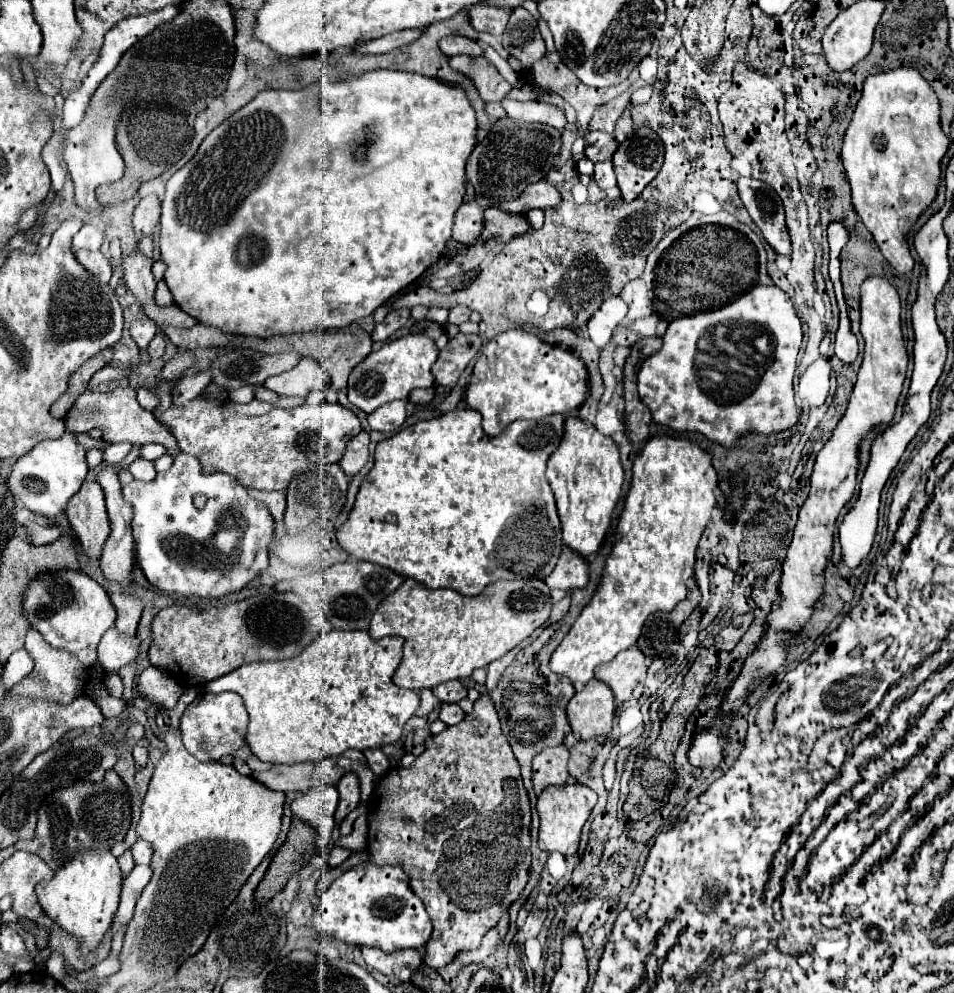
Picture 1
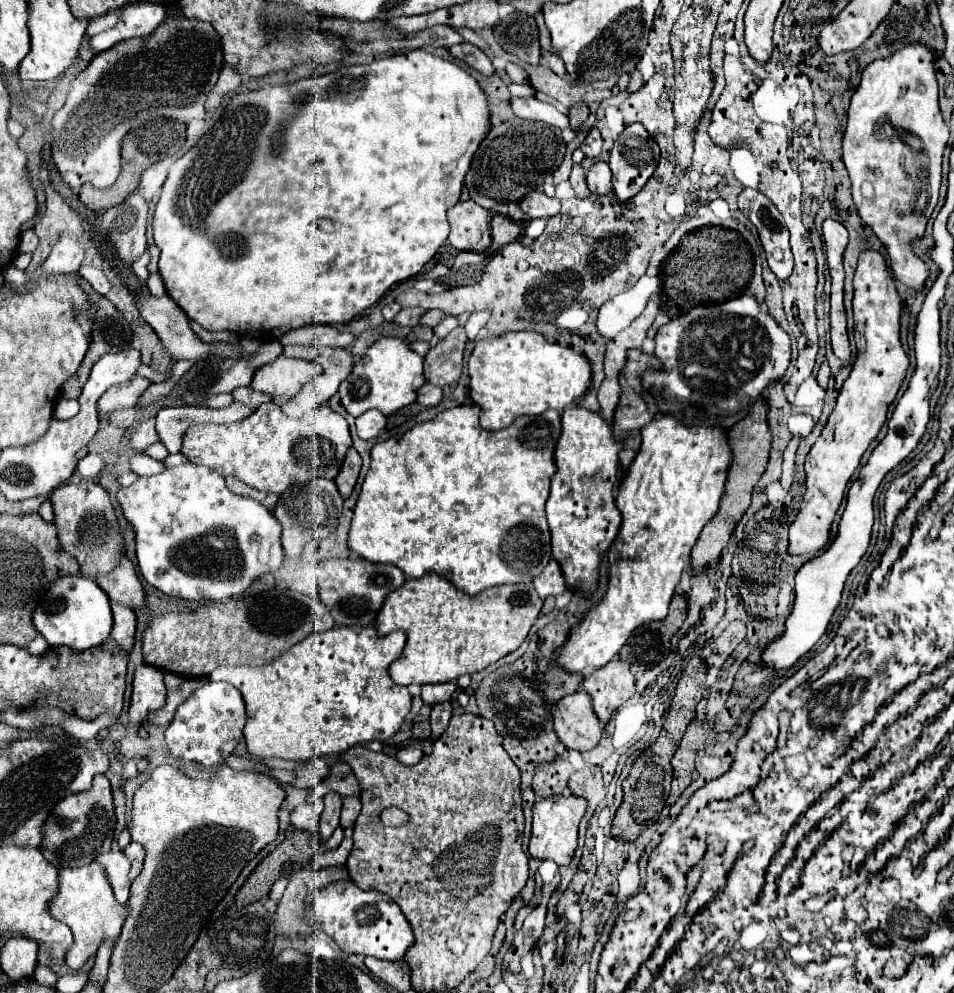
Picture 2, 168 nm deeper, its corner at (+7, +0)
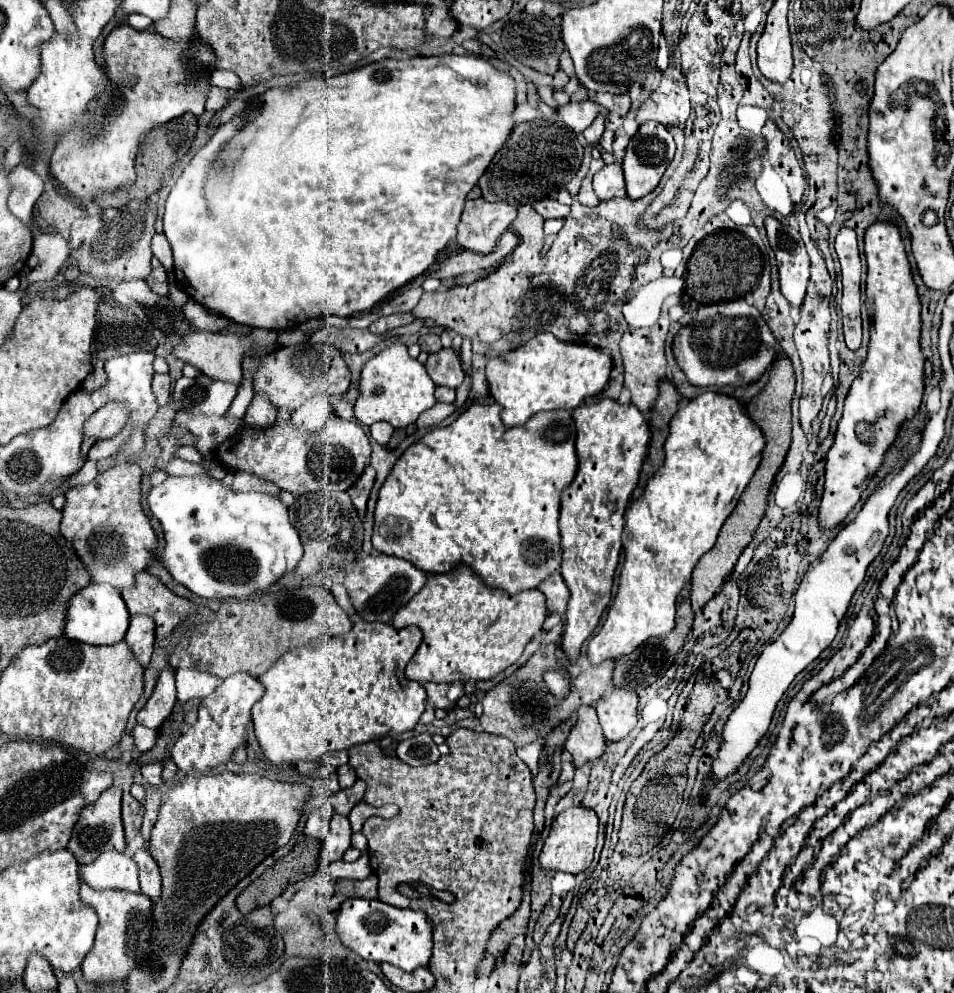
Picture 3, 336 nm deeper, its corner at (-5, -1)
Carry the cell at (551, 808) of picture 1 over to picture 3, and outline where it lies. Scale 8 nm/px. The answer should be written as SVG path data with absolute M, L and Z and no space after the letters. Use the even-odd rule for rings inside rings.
M570 806L564 812L560 812L550 826L550 832L544 840L542 852L540 852L540 866L544 870L562 870L570 874L584 872L592 858L596 848L596 832L598 832L598 816L592 808L586 806Z

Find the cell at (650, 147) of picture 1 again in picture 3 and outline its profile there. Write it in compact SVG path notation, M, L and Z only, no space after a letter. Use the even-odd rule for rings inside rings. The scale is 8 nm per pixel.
M650 120L638 128L638 132L630 138L630 144L626 146L626 156L622 162L624 178L626 178L626 190L628 190L628 196L632 200L644 198L646 194L650 194L660 184L666 166L674 158L674 150L676 150L676 144L674 144L670 132L662 124Z

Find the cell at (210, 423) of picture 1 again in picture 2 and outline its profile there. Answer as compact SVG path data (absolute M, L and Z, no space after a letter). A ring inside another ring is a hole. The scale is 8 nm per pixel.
M264 403L244 421L228 425L194 425L186 431L182 453L196 465L210 467L220 475L234 475L250 487L282 493L294 483L316 477L334 479L352 447L348 423L328 405L316 407L300 419L282 413L278 405Z

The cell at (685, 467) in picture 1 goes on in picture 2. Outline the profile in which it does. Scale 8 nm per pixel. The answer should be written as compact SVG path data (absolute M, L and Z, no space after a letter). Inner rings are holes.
M662 415L642 429L642 447L632 461L616 495L616 507L622 513L620 533L608 549L610 561L610 585L602 601L588 611L582 623L570 633L568 641L556 649L554 663L570 673L590 673L612 661L622 649L630 633L648 621L660 621L668 613L674 587L680 583L680 575L690 561L690 551L704 529L714 517L724 495L728 481L728 469L732 463L732 447L720 427L686 425L672 415Z

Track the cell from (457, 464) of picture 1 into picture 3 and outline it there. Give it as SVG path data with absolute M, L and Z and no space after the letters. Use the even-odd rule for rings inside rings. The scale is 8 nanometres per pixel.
M474 404L468 410L464 410L450 426L444 428L434 428L428 434L424 434L418 442L414 442L394 464L390 470L386 482L382 484L378 492L378 502L376 502L376 512L374 512L374 534L372 534L372 546L378 552L392 554L398 558L404 558L412 562L416 568L424 570L426 574L432 572L448 572L460 564L470 566L472 572L486 584L494 586L506 592L522 592L530 588L538 588L540 582L544 582L554 570L560 568L562 560L562 548L560 548L560 530L558 530L558 512L560 512L560 494L562 490L574 480L578 460L574 452L574 438L576 438L576 428L570 412L566 410L554 410L554 412L540 412L532 416L532 420L526 426L518 428L506 428L500 422L500 406L498 404Z

